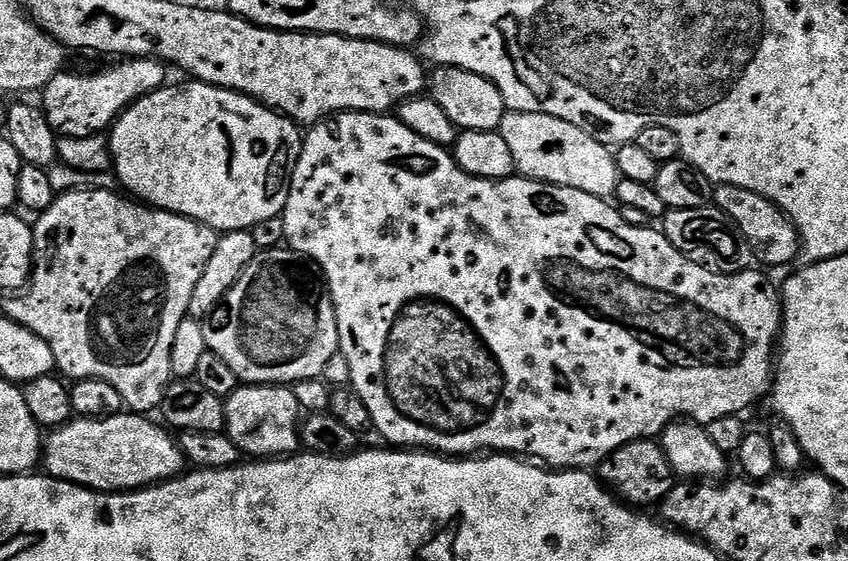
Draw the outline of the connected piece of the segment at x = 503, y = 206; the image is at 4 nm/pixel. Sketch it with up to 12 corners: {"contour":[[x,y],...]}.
{"contour":[[392,114],[282,213],[372,428],[592,470],[769,395],[782,296]]}

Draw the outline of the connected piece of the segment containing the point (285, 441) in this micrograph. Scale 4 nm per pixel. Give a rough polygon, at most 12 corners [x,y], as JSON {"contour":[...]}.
{"contour":[[279,384],[224,400],[224,431],[248,458],[299,453],[302,409]]}

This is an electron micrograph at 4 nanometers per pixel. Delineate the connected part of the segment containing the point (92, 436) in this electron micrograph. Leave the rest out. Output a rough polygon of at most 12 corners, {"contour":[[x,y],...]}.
{"contour":[[144,414],[73,418],[43,471],[134,492],[185,471],[177,437]]}

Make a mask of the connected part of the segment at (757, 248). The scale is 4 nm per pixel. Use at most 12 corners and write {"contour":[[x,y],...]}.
{"contour":[[722,184],[714,204],[753,257],[780,268],[801,255],[787,214],[765,196]]}

